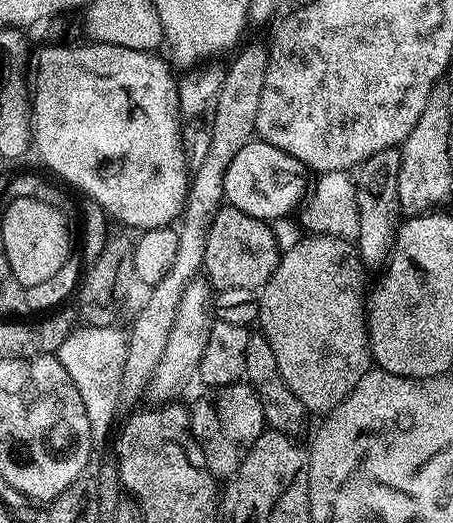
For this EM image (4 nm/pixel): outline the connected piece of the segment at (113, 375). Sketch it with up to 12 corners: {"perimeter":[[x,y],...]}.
{"perimeter":[[79,325],[56,353],[92,439],[118,414],[127,337]]}

